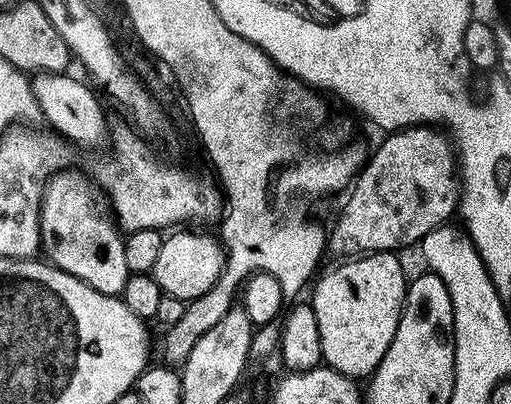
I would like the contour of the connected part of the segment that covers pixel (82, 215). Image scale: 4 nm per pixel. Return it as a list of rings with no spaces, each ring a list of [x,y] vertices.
[[[66,168],[62,172],[58,172],[56,175],[50,177],[46,184],[46,188],[43,191],[42,206],[39,214],[39,227],[40,227],[40,243],[44,253],[47,252],[48,261],[55,265],[55,267],[61,269],[63,272],[69,273],[71,276],[78,277],[79,280],[85,281],[87,284],[93,286],[99,293],[105,293],[107,296],[122,295],[124,286],[127,285],[127,280],[131,275],[128,266],[125,261],[125,248],[124,248],[124,237],[117,228],[118,223],[114,212],[111,211],[111,202],[107,197],[107,193],[95,183],[89,176],[88,178],[83,176],[79,172],[73,172],[73,169]]]

